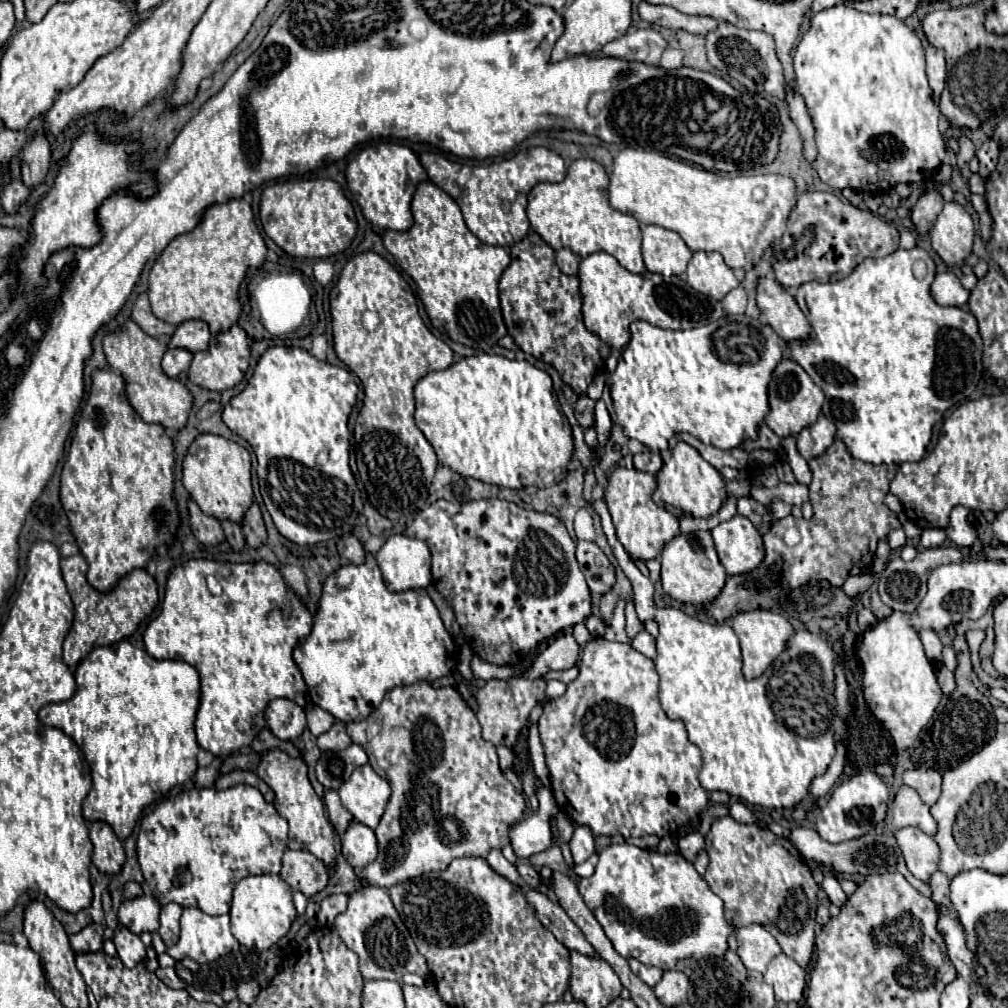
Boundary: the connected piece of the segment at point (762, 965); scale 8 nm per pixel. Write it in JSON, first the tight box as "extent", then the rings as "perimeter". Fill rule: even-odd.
{"extent":[737,925,781,973],"perimeter":[[[761,925],[741,927],[737,931],[739,957],[751,973],[765,973],[769,961],[781,953],[777,939]]]}

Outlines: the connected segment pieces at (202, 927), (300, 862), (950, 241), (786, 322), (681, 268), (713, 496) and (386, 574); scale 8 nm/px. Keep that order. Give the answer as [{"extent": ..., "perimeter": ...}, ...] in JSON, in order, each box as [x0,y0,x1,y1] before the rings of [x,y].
[{"extent":[167,907,237,965],"perimeter":[[[185,907],[181,915],[181,937],[167,949],[175,961],[185,957],[199,965],[211,963],[237,947],[229,931],[229,915],[207,915],[199,907]]]},{"extent":[279,851,329,897],"perimeter":[[[285,851],[283,869],[279,875],[293,891],[301,891],[307,897],[323,891],[329,881],[325,863],[309,851]]]},{"extent":[931,201,975,265],"perimeter":[[[949,201],[931,229],[931,245],[947,265],[955,265],[971,255],[973,235],[975,223],[971,213],[957,201]]]},{"extent":[757,277,811,341],"perimeter":[[[763,277],[757,283],[757,305],[767,315],[767,323],[785,341],[807,341],[811,325],[793,295],[781,287],[773,277]]]},{"extent":[643,225,691,281],"perimeter":[[[643,225],[643,261],[647,271],[663,275],[667,281],[671,275],[683,275],[691,259],[691,249],[685,241],[669,229],[659,225]]]},{"extent":[653,441,727,519],"perimeter":[[[679,441],[673,447],[671,457],[665,461],[663,469],[657,473],[657,491],[653,493],[653,501],[667,511],[671,509],[681,515],[707,519],[721,509],[725,497],[727,489],[723,475],[713,465],[709,465],[697,449],[693,449],[685,441]]]},{"extent":[375,535,431,593],"perimeter":[[[391,535],[375,559],[389,591],[403,593],[431,585],[431,553],[419,539]]]}]

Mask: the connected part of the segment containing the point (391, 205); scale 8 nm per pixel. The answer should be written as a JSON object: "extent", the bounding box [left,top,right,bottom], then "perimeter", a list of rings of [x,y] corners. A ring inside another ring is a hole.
{"extent":[345,143,425,231],"perimeter":[[[395,143],[369,145],[347,165],[345,175],[347,185],[361,205],[363,215],[373,225],[393,231],[407,231],[413,225],[411,199],[417,185],[425,181],[425,169],[409,147]]]}

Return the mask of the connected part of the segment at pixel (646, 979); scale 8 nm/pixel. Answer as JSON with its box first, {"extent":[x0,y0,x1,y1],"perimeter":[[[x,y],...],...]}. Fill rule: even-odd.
{"extent":[629,959,663,987],"perimeter":[[[629,959],[629,967],[631,967],[631,971],[643,981],[643,983],[647,983],[649,987],[655,987],[659,981],[661,981],[661,975],[663,975],[663,971],[661,969],[657,969],[657,967],[649,967],[649,965],[643,965],[641,961],[637,961],[637,959]]]}

